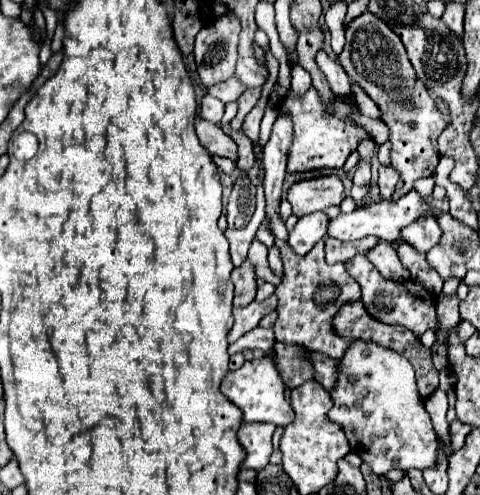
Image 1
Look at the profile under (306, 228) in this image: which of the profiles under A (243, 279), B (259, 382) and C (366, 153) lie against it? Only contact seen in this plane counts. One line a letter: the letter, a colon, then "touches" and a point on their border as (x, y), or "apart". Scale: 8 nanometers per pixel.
A: apart
B: apart
C: apart

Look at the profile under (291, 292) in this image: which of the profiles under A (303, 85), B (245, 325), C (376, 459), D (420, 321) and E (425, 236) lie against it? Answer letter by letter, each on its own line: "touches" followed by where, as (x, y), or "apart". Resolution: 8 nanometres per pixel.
A: apart
B: touches (277, 300)
C: touches (344, 350)
D: touches (353, 279)
E: apart

